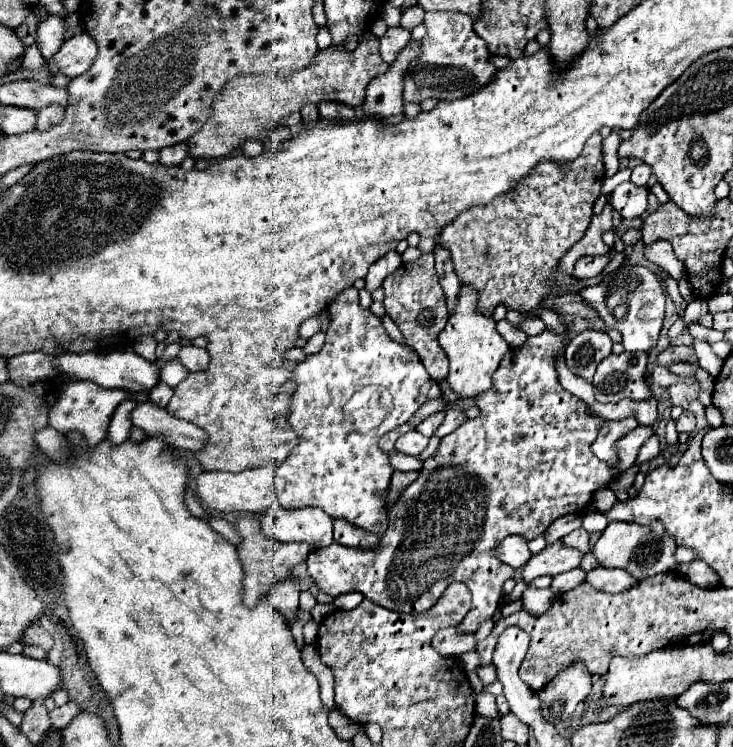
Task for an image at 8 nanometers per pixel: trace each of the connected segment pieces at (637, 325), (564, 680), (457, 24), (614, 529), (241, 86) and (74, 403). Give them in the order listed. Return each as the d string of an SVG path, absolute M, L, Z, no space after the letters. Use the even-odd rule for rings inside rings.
M621 266L607 278L603 278L597 286L589 286L583 290L585 302L589 302L597 314L605 320L607 328L617 328L623 334L623 346L629 352L649 352L663 324L665 312L665 294L657 276L645 266Z
M571 664L547 684L547 688L539 690L541 714L547 722L567 720L575 706L583 702L591 692L591 674L583 664Z
M427 12L423 24L427 26L427 36L423 38L421 56L409 64L405 76L405 102L421 104L427 98L435 100L457 100L465 94L477 92L483 84L495 78L497 68L489 62L491 52L483 38L473 30L473 20L461 12Z
M615 520L615 522L609 522L609 526L601 534L601 538L597 540L593 554L605 568L625 568L635 578L645 580L655 574L675 570L677 568L677 562L673 556L675 550L677 550L677 544L675 544L675 540L671 540L671 536L667 536L663 524L653 522L649 526L639 526L633 522Z
M365 34L357 50L347 52L343 48L329 46L319 50L313 62L291 76L239 76L227 82L223 94L213 104L213 116L205 126L189 138L189 156L193 158L221 158L243 146L245 140L267 140L271 128L281 124L293 112L299 112L305 104L341 102L357 108L365 100L365 88L373 76L385 72L389 64L379 54L379 38Z
M67 382L63 388L61 388L61 394L55 402L55 406L51 408L49 412L49 426L53 426L55 430L59 430L61 434L69 434L73 430L81 432L89 444L99 444L105 436L107 436L107 426L109 426L109 420L115 412L115 408L129 396L129 390L121 390L121 388L115 388L115 390L105 390L93 382Z

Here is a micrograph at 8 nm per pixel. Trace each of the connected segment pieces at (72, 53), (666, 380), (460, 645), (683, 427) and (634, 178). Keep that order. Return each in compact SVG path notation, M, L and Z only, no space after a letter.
M81 32L63 42L59 52L49 60L49 68L51 68L51 74L61 72L69 78L75 78L89 70L95 56L97 56L95 40L91 40L87 32Z
M655 366L651 372L647 372L647 382L651 382L651 384L657 384L657 386L663 386L663 388L667 388L667 386L671 386L673 382L675 382L675 374L671 374L667 368L663 368L663 366Z
M447 628L439 630L437 636L433 638L433 648L441 656L461 656L465 650L475 647L477 641L474 633L459 633L457 628Z
M685 410L675 424L677 424L677 432L687 432L687 434L691 434L691 432L695 430L695 416Z
M639 164L637 168L633 168L633 174L631 174L631 182L637 184L637 186L647 186L647 180L651 176L651 168L647 164Z

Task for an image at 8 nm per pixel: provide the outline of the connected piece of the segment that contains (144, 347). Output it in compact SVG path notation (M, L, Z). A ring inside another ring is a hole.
M141 336L141 338L133 344L133 350L135 350L137 354L141 354L145 360L157 360L157 358L155 358L155 346L157 346L157 342L155 342L153 336Z

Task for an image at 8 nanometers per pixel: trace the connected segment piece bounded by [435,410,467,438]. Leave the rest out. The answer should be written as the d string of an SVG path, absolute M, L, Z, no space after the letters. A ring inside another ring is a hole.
M447 410L447 412L445 412L445 420L443 420L443 424L435 430L435 436L445 438L445 436L451 434L453 430L457 430L465 420L467 420L467 416L465 416L463 410Z

